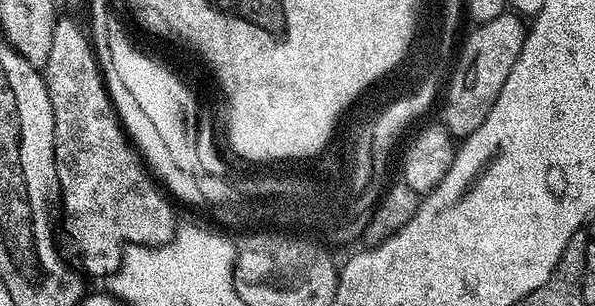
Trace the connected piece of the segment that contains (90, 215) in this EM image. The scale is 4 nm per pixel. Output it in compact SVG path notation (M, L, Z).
M57 17L57 21L60 26L54 26L54 44L50 44L50 56L43 64L42 73L54 108L54 156L60 181L58 202L64 205L64 230L80 257L79 269L85 275L103 279L120 266L120 255L126 244L162 246L172 241L176 237L178 218L148 218L148 181L153 175L120 125L89 35L77 19L62 22Z

